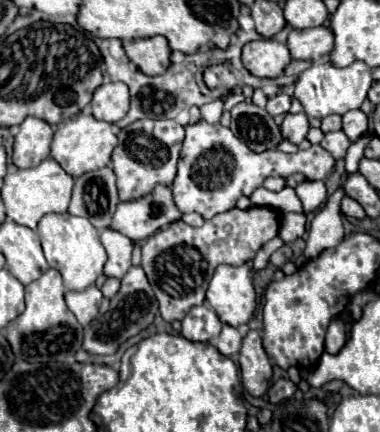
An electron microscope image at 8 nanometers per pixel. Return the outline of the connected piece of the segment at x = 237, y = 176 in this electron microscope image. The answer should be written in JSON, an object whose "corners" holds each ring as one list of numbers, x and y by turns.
{"corners":[[202,117,196,123,188,123,186,137,182,141,178,173,172,183,176,205,182,213,200,213,204,219,212,219,216,213,228,211,236,205,240,195,252,195,256,183,264,183,266,177,288,177,294,173,306,175,310,181,326,179,334,167,332,155,320,145,312,145,306,151,282,153,282,151,250,151,228,127,220,123,206,123]]}

